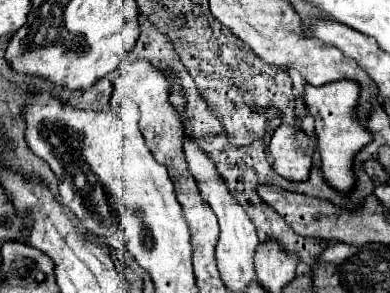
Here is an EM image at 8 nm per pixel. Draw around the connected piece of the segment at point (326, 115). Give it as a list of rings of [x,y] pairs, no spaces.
[[[336,80],[332,84],[324,84],[318,88],[304,82],[302,100],[308,112],[316,118],[314,132],[318,136],[318,152],[322,158],[324,180],[342,194],[348,194],[356,184],[352,168],[354,156],[372,140],[372,134],[368,132],[366,124],[360,124],[360,120],[356,120],[356,104],[360,104],[358,98],[360,98],[360,84],[356,84],[356,80]]]

